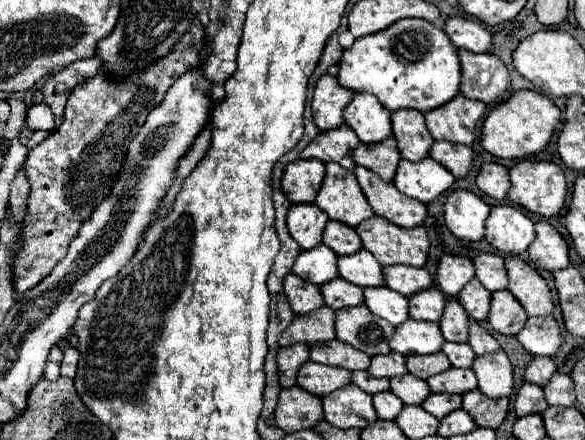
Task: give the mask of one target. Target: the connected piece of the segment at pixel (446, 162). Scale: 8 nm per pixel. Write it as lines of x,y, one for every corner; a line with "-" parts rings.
435,141
429,157
447,167
457,179
463,179
473,167
473,149
467,145

